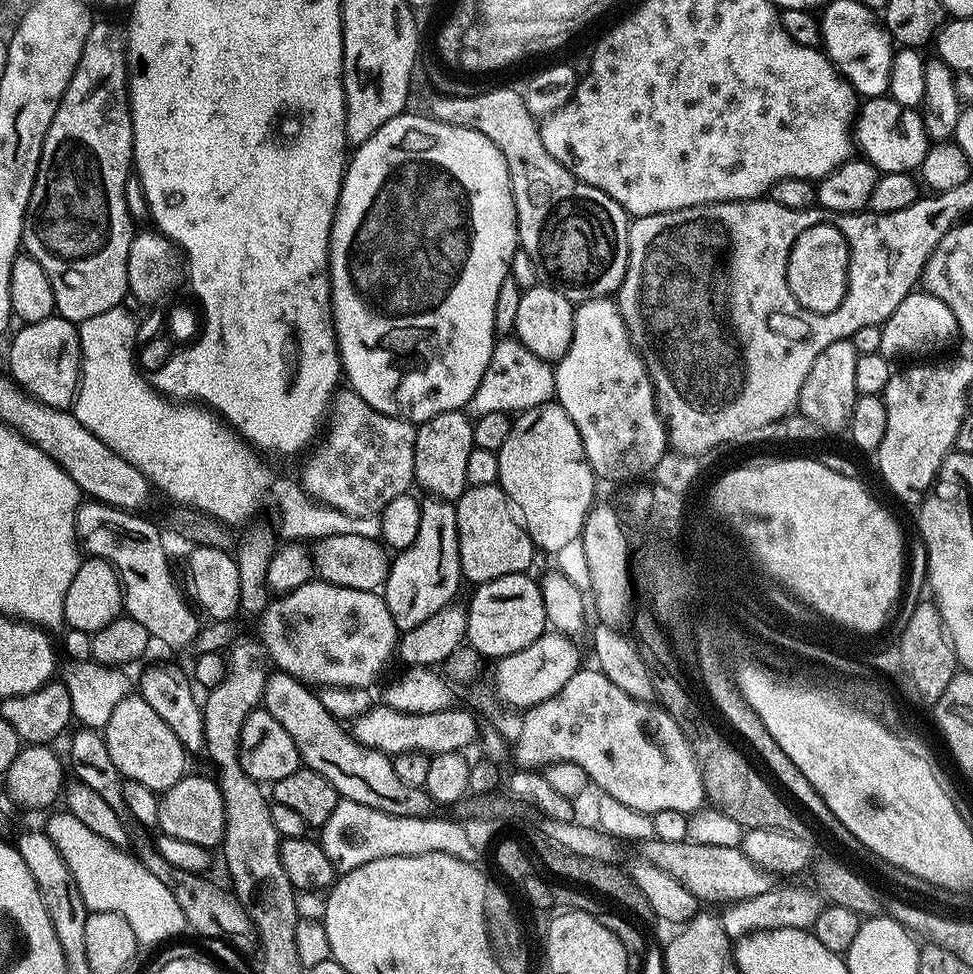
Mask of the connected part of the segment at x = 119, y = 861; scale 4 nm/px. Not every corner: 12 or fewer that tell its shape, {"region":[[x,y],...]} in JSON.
{"region":[[74,814],[46,831],[89,912],[122,914],[140,946],[185,931],[131,851]]}

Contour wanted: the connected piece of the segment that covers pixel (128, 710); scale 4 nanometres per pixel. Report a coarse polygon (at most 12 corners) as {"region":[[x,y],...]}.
{"region":[[138,694],[102,729],[124,780],[163,794],[186,774],[174,730]]}

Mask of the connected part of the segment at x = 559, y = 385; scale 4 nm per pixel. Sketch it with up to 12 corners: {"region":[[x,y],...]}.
{"region":[[585,299],[555,399],[601,481],[669,447],[619,303]]}

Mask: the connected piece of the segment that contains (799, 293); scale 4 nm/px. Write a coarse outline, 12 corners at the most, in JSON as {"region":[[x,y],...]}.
{"region":[[833,224],[802,230],[787,285],[812,313],[841,305],[848,243]]}

